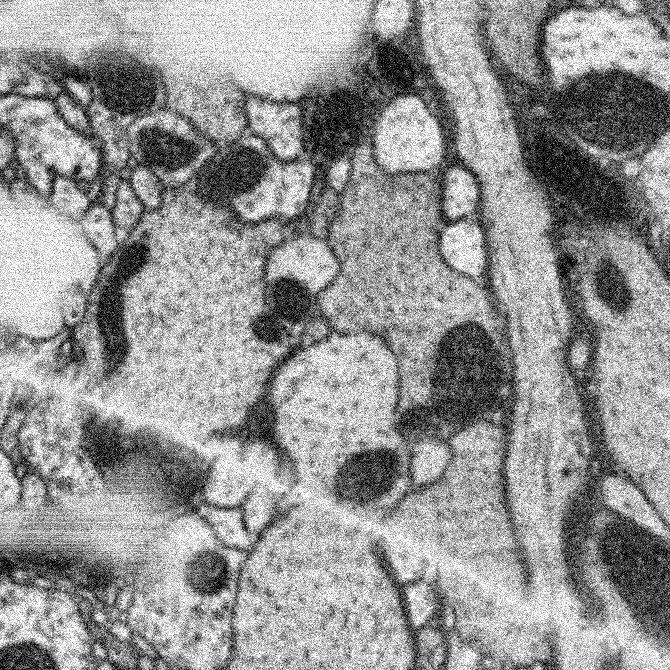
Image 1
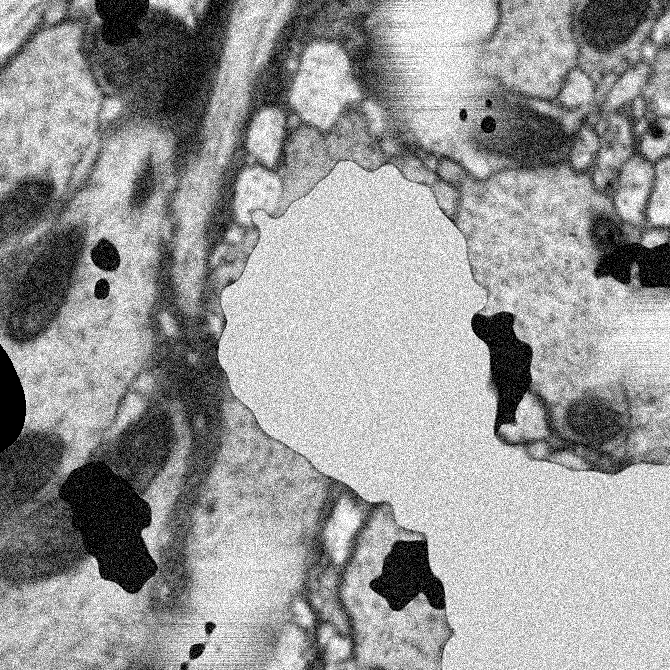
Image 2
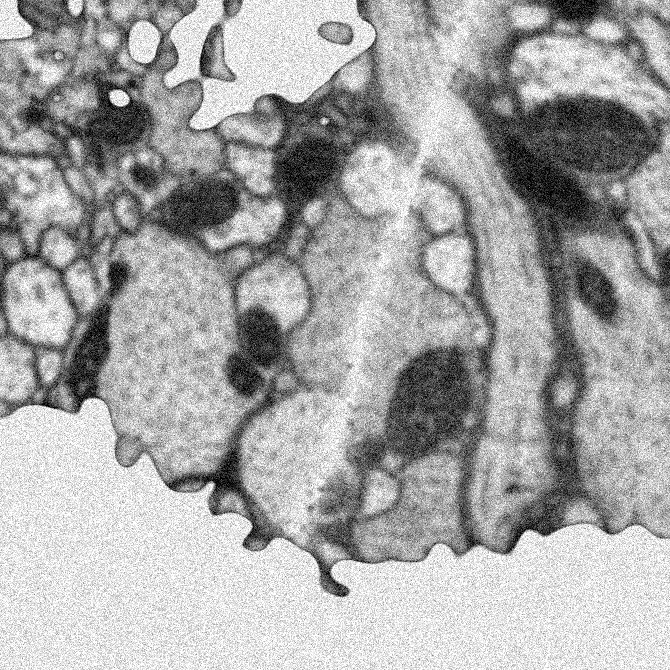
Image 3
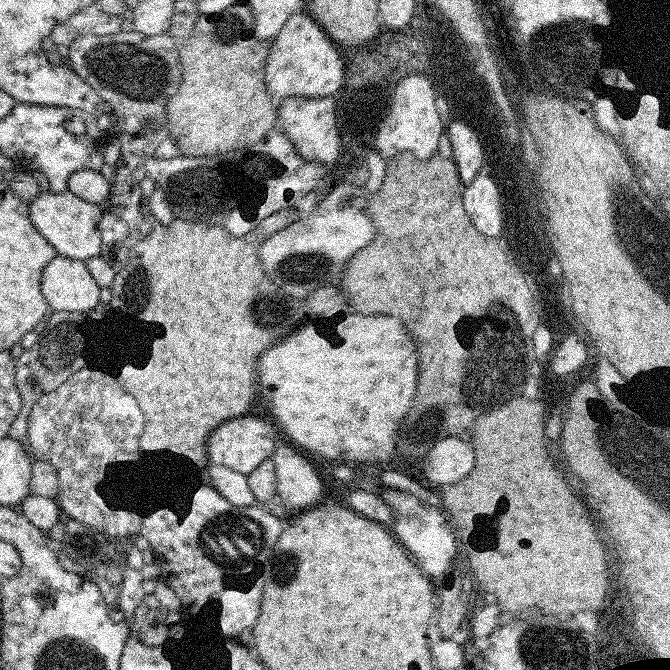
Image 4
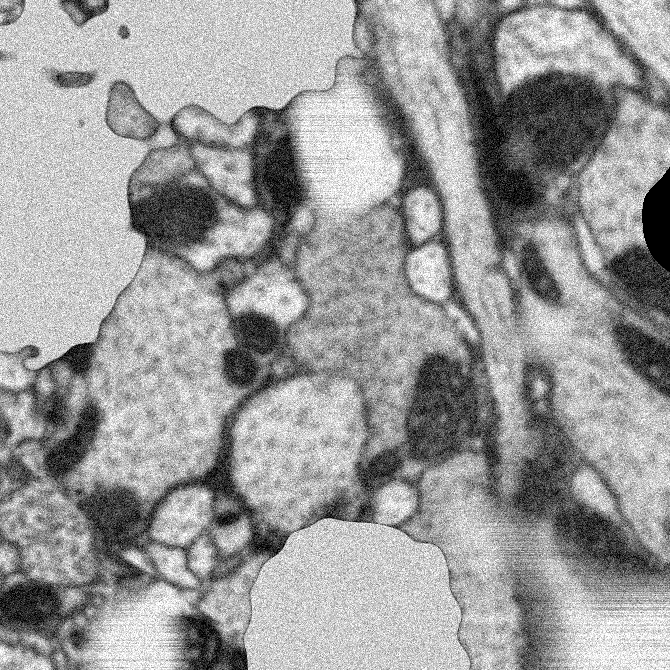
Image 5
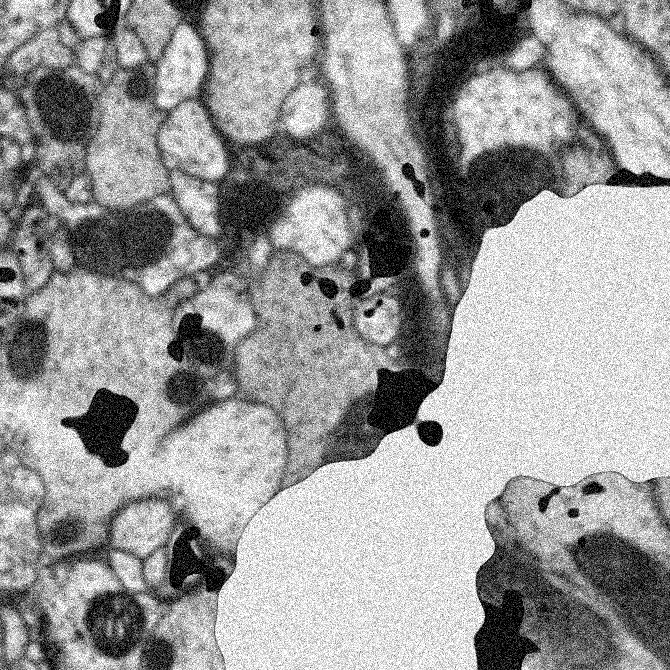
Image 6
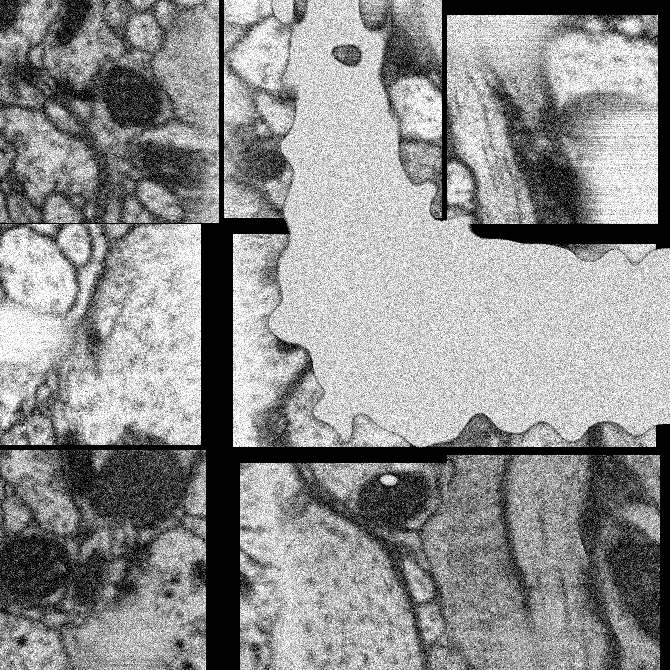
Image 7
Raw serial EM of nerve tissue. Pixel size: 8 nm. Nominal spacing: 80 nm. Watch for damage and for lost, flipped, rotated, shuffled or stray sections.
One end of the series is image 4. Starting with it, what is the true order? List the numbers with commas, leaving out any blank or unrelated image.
4, 6, 2, 5, 3, 1, 7

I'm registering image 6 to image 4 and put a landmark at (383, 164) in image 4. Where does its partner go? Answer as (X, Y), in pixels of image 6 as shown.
(264, 261)

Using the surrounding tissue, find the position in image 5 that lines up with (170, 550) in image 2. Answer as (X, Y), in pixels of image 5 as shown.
(542, 628)

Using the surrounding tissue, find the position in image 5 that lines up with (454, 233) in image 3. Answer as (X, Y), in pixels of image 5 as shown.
(433, 241)

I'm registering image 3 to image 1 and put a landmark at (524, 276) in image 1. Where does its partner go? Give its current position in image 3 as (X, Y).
(517, 293)

